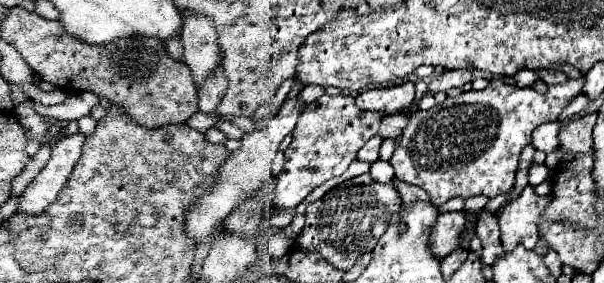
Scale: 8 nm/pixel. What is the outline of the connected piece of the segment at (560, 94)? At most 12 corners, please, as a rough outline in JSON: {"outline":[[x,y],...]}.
{"outline":[[584,75],[544,93],[492,79],[412,111],[398,179],[452,197],[514,187],[532,131]]}

